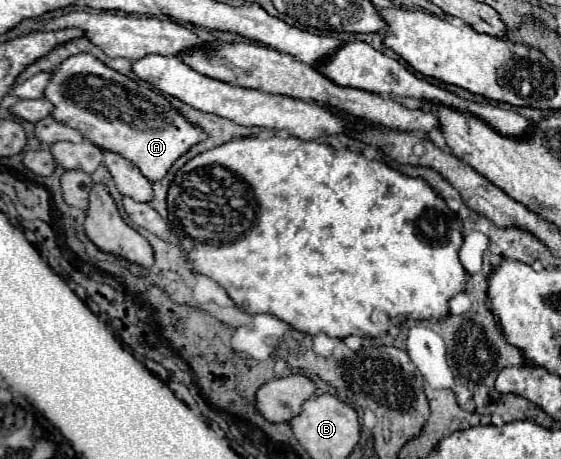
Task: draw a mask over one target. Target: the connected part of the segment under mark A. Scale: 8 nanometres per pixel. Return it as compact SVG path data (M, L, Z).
M91 54L67 58L59 70L53 72L45 98L55 106L55 120L77 128L95 146L125 156L151 182L161 180L175 160L185 156L191 146L205 140L205 132L189 124L163 94L129 80Z

